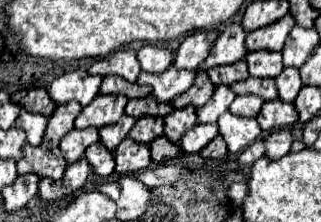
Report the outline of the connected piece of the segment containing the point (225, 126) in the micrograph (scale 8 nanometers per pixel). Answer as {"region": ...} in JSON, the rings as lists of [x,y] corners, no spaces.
{"region":[[[232,113],[222,115],[218,119],[218,127],[220,127],[220,135],[224,137],[224,141],[228,145],[228,151],[234,155],[262,137],[262,129],[258,127],[256,119],[244,119],[244,117],[236,117]]]}

